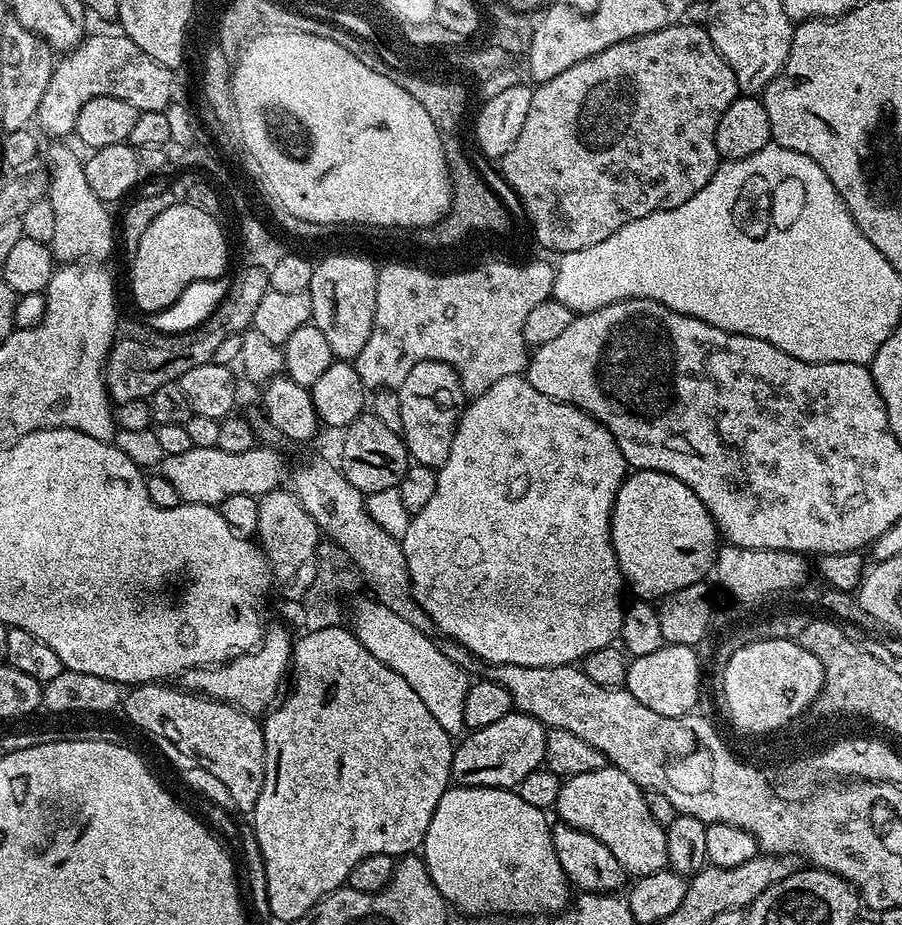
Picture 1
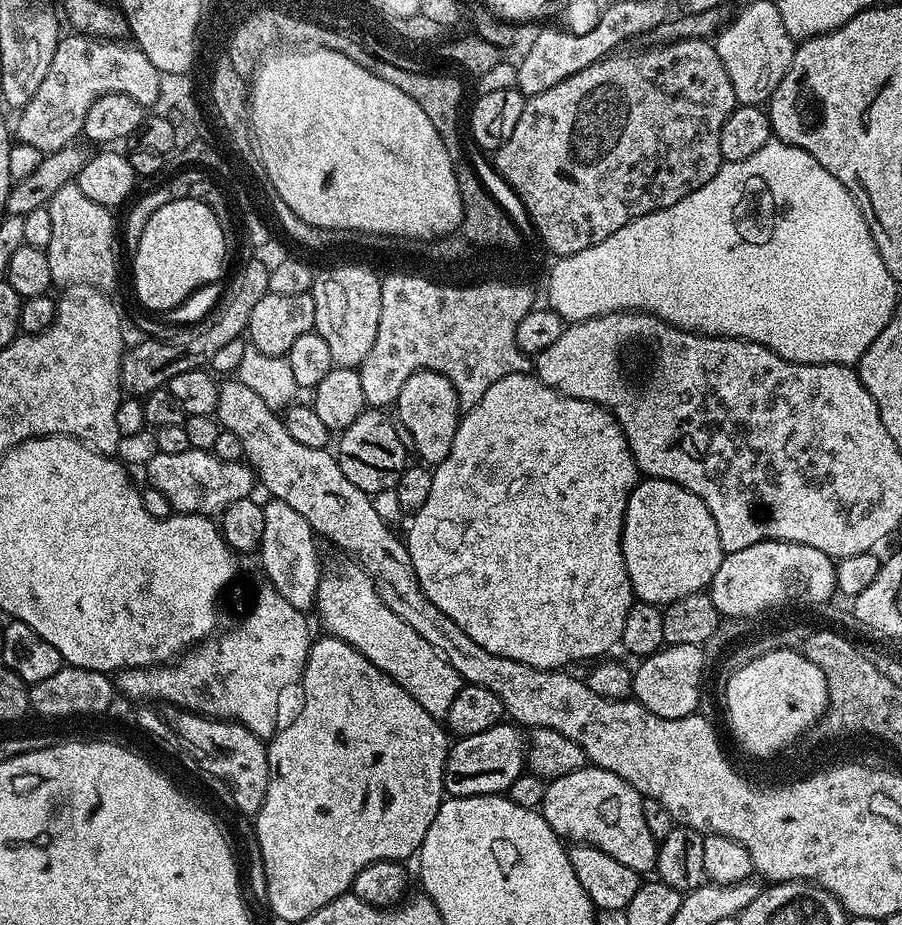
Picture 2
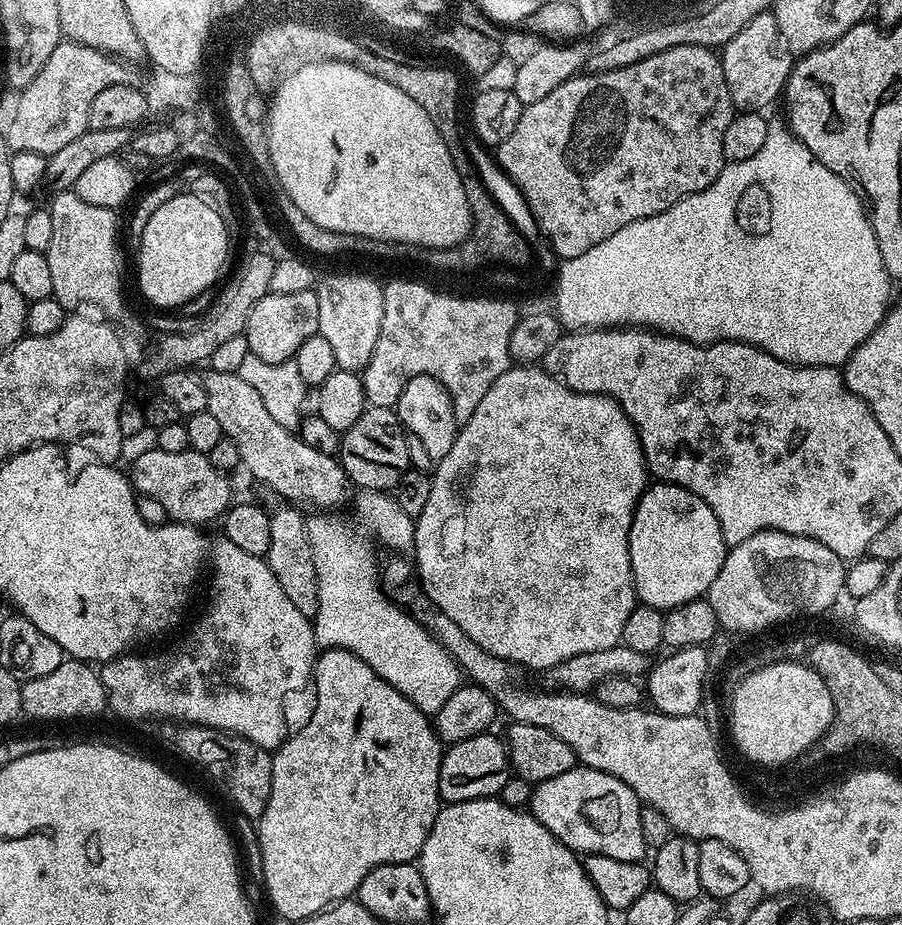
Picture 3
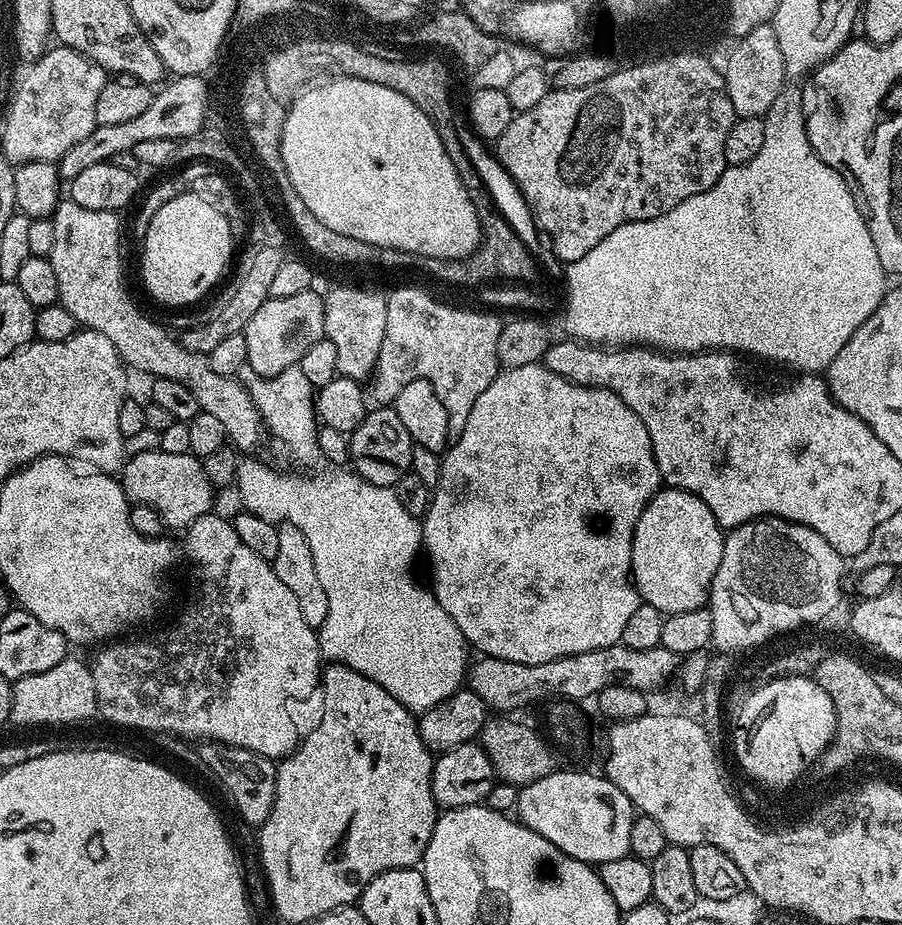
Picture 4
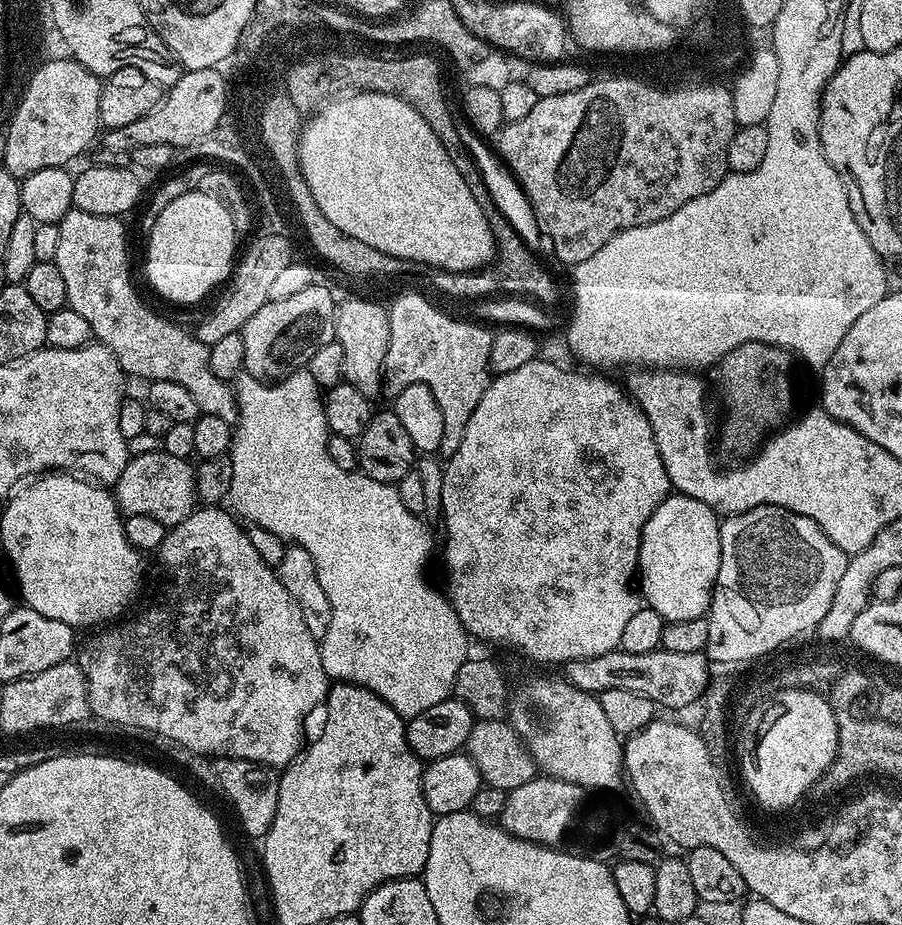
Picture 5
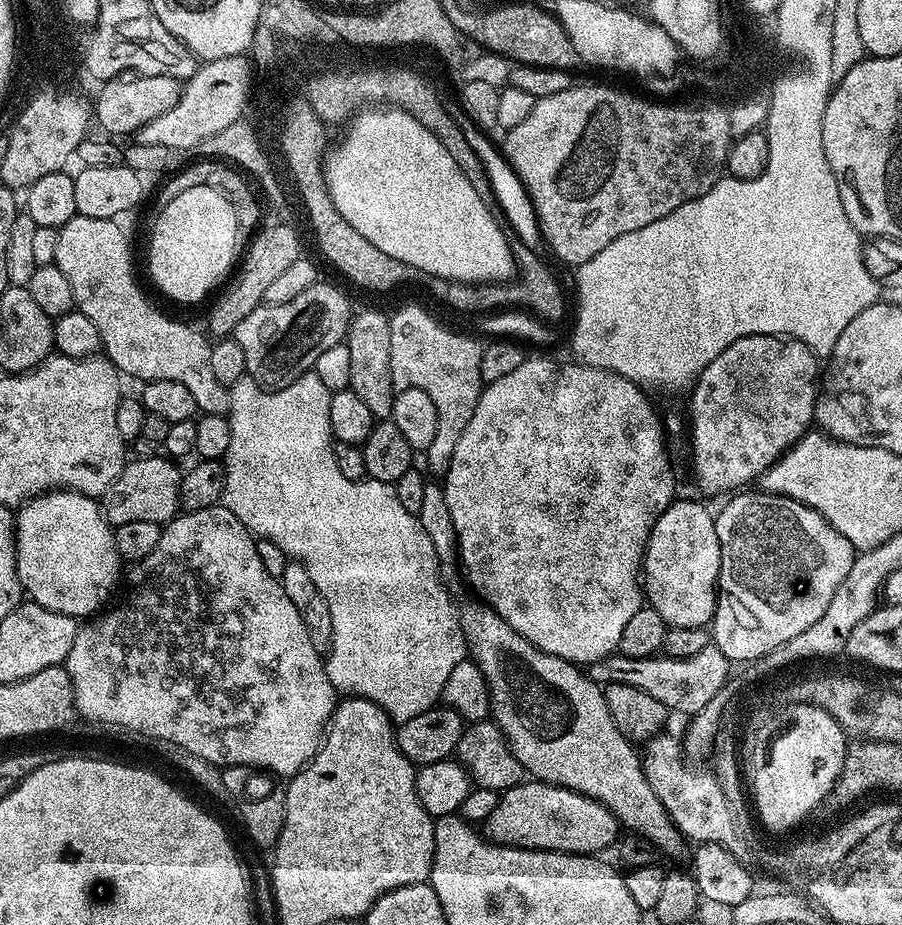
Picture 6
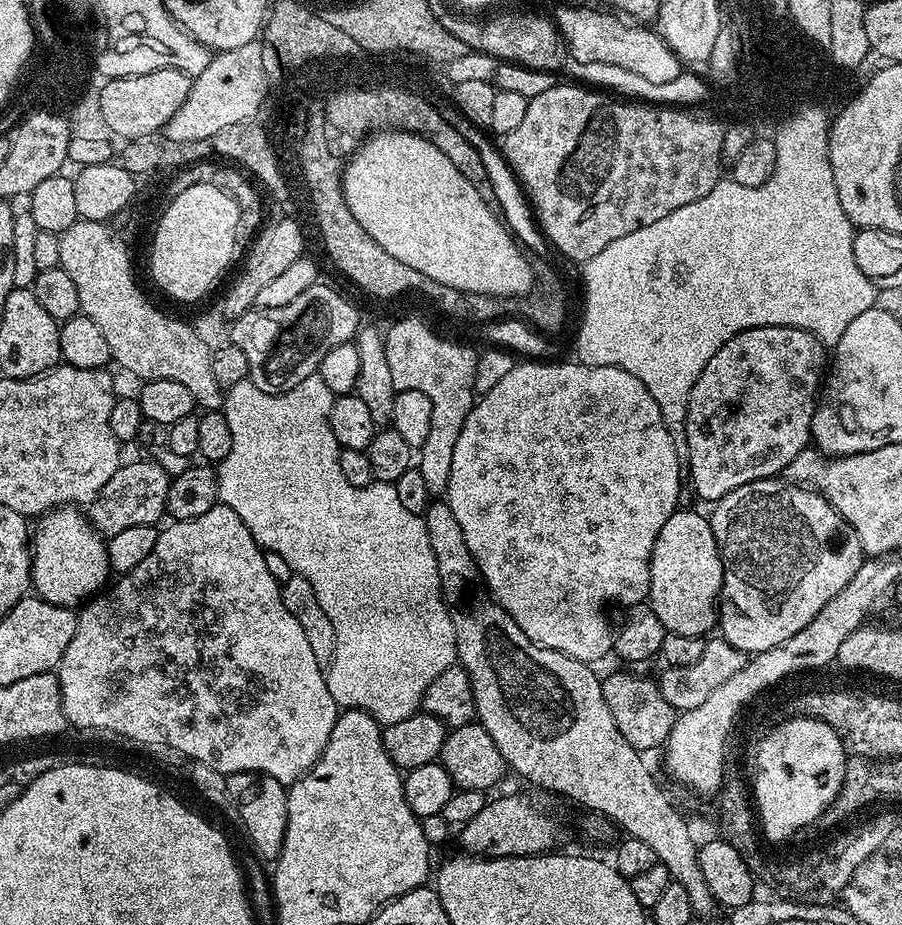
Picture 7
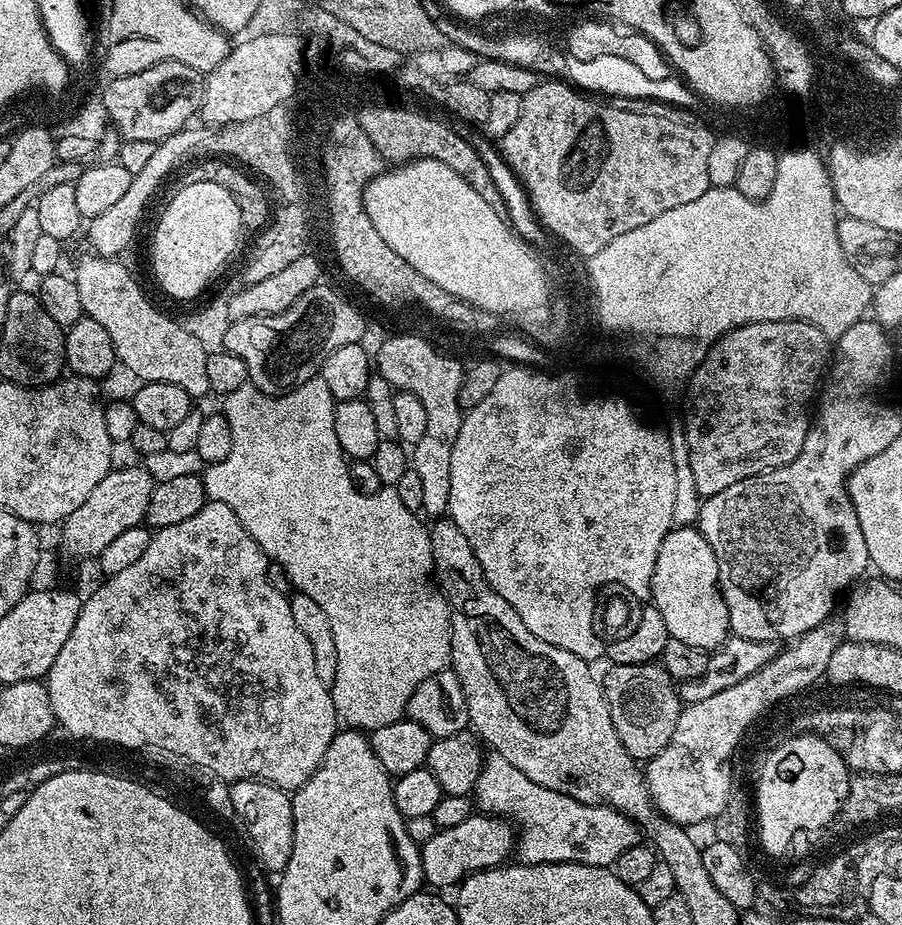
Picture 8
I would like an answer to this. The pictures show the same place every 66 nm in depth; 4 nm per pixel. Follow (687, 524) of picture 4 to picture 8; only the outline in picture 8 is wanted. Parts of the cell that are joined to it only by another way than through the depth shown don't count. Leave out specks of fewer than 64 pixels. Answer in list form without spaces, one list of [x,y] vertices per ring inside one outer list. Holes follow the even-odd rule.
[[[674,526],[668,531],[662,542],[662,550],[658,550],[658,562],[654,562],[650,600],[658,610],[658,614],[662,614],[671,639],[687,642],[690,646],[698,646],[705,650],[715,650],[728,639],[730,635],[728,607],[724,601],[724,595],[720,592],[718,558],[714,558],[714,550],[710,550],[710,542],[706,542],[699,527]]]

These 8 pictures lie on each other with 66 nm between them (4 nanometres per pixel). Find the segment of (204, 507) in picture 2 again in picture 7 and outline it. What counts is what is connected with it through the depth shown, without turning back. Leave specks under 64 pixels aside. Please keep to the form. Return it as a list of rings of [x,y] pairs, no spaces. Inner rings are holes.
[[[136,460],[133,464],[121,463],[114,478],[110,478],[106,486],[102,486],[100,497],[87,505],[86,515],[97,532],[105,538],[119,534],[130,526],[159,525],[160,519],[165,519],[166,516],[169,479],[170,472],[152,460]]]

